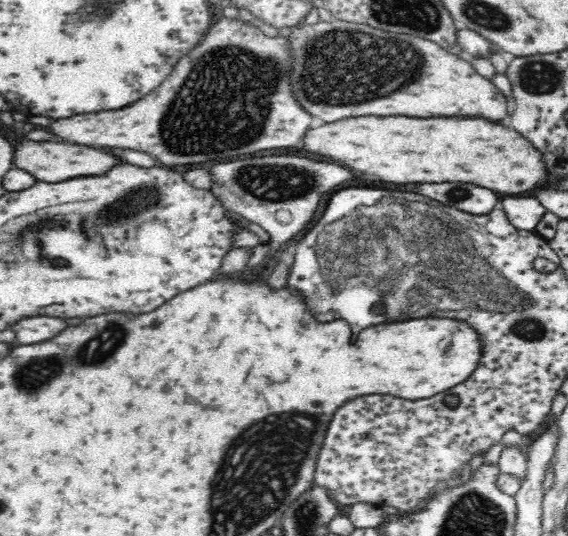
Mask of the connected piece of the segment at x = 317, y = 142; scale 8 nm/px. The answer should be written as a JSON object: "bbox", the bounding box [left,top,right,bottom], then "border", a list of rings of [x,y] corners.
{"bbox":[302,117,547,195],"border":[[[352,117],[336,123],[326,123],[318,129],[307,129],[302,137],[303,149],[326,157],[356,171],[378,177],[388,183],[474,183],[480,187],[488,187],[494,193],[516,195],[530,191],[544,184],[547,166],[536,149],[532,149],[530,141],[524,141],[516,131],[506,129],[504,125],[490,123],[484,119],[460,119],[460,117]]]}

